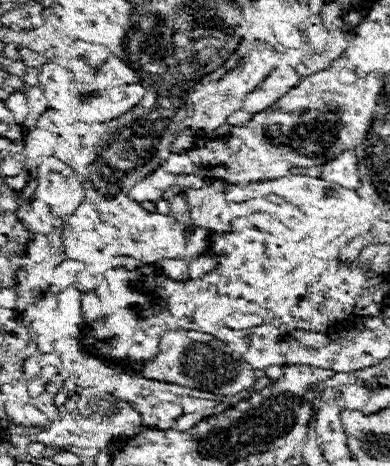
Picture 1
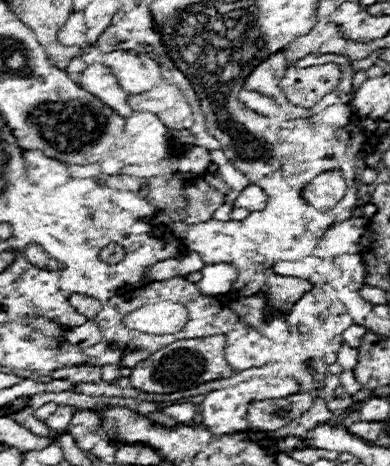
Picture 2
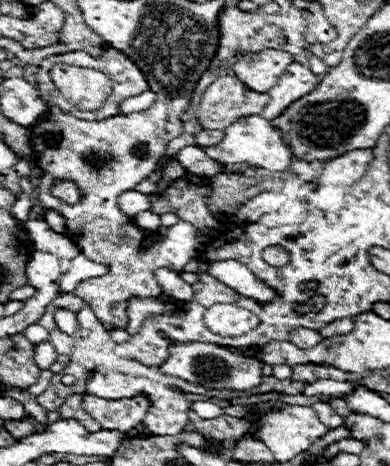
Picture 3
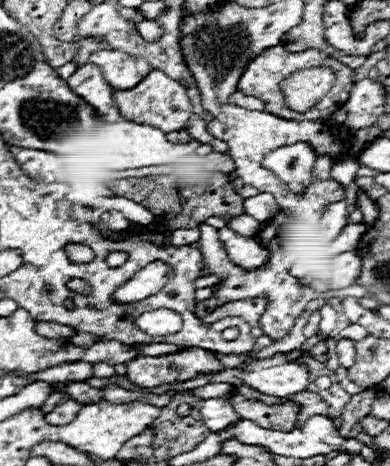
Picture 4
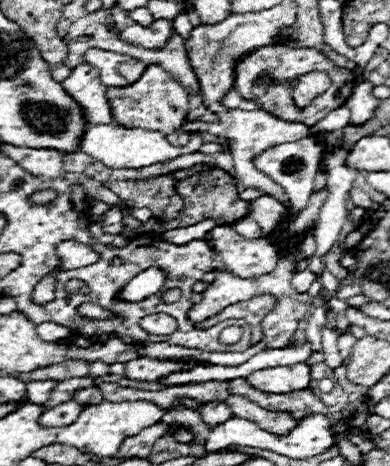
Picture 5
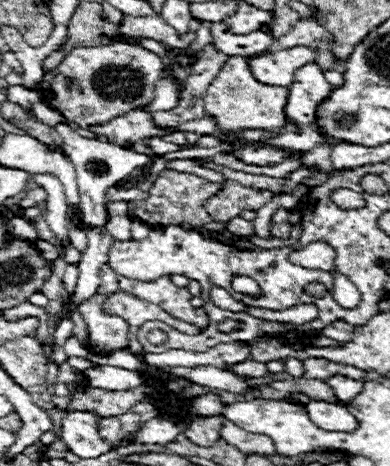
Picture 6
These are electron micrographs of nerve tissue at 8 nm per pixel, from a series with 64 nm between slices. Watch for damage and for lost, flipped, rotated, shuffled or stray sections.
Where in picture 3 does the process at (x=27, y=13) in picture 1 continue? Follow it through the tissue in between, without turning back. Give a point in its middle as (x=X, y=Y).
(x=43, y=30)

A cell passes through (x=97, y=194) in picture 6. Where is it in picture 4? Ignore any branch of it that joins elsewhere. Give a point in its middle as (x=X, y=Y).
(x=292, y=164)

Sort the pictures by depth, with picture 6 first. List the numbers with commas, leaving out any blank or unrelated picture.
6, 5, 4, 3, 2, 1

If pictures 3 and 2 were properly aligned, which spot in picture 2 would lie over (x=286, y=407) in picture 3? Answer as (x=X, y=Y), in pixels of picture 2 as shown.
(x=103, y=407)

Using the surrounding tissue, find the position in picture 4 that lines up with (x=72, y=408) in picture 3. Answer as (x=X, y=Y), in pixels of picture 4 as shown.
(x=317, y=408)

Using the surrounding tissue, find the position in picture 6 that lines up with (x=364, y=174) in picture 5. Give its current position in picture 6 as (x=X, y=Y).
(x=25, y=174)

